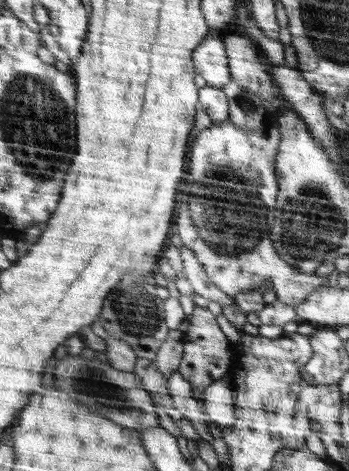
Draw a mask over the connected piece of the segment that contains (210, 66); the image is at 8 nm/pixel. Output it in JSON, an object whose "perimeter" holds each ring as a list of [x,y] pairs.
{"perimeter":[[[205,36],[193,52],[193,61],[207,86],[221,87],[232,79],[223,38]]]}

